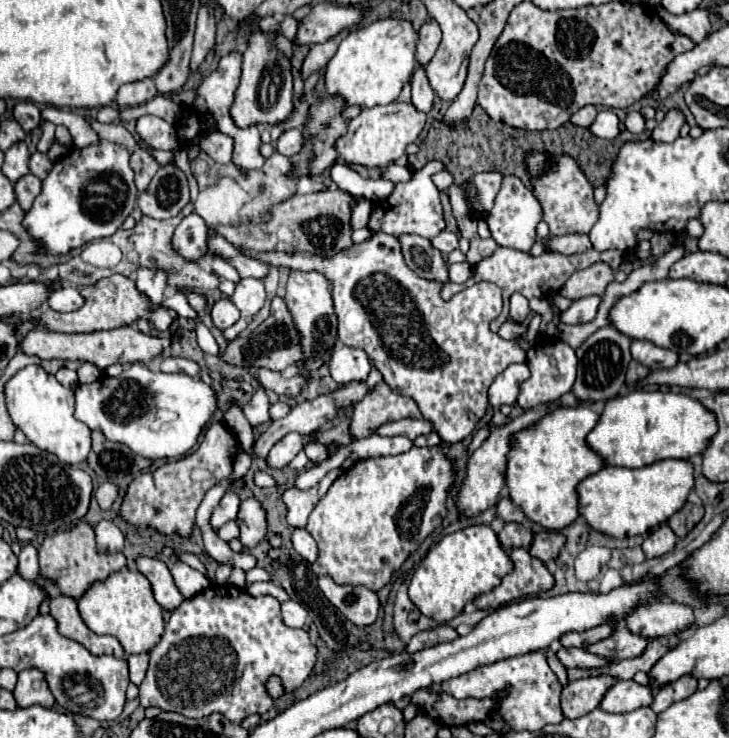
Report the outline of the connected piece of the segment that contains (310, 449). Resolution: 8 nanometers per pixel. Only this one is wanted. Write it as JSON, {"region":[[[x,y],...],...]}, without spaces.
{"region":[[[333,442],[333,444],[307,444],[305,454],[307,454],[307,458],[311,460],[311,464],[319,466],[319,464],[325,462],[331,454],[335,454],[337,448],[339,448],[339,446],[337,446],[335,442]]]}

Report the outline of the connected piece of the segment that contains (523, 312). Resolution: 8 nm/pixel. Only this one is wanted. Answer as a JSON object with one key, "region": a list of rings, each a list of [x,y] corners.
{"region":[[[513,294],[511,296],[511,312],[509,312],[509,316],[515,320],[515,322],[525,322],[527,320],[527,316],[529,316],[529,302],[527,302],[527,298],[525,296],[521,296],[521,294]]]}

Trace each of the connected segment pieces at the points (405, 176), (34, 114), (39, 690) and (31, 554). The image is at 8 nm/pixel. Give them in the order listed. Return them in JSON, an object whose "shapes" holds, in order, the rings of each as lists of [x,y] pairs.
{"shapes":[[[[389,164],[383,174],[383,178],[391,182],[405,182],[405,180],[411,180],[411,176],[413,176],[413,170],[407,166],[399,166],[399,164]]],[[[19,102],[19,104],[15,104],[13,116],[15,116],[15,120],[21,124],[21,128],[25,132],[31,132],[31,130],[35,130],[41,124],[39,108],[33,102]]],[[[35,668],[19,672],[19,680],[13,690],[13,698],[17,700],[19,708],[27,708],[33,704],[39,704],[43,708],[53,708],[53,704],[55,704],[53,694],[47,688],[43,672],[39,672]]],[[[25,544],[21,554],[17,556],[17,574],[25,580],[35,580],[39,576],[39,562],[37,562],[37,550],[31,544]]]]}

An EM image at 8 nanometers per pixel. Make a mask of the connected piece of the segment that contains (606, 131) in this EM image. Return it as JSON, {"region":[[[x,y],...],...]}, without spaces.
{"region":[[[601,110],[595,118],[595,122],[589,126],[589,130],[597,138],[615,138],[619,134],[619,118],[615,116],[613,110]]]}

